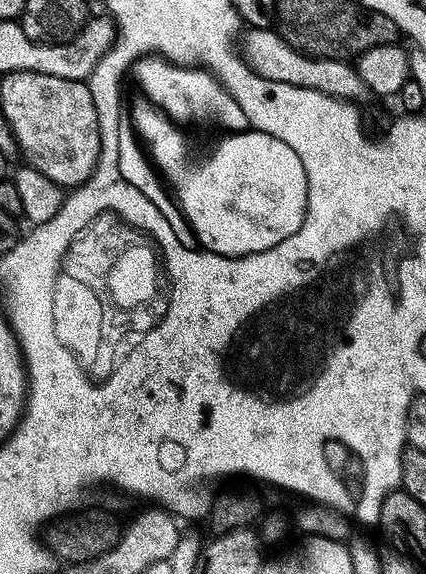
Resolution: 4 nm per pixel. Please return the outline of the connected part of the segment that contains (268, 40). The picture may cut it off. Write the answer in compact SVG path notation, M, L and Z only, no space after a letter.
M275 28L248 29L243 34L242 56L253 71L271 81L290 83L294 87L306 87L310 91L322 91L331 97L341 97L343 101L352 101L366 93L364 80L360 78L355 64L325 57L307 57L283 41Z

